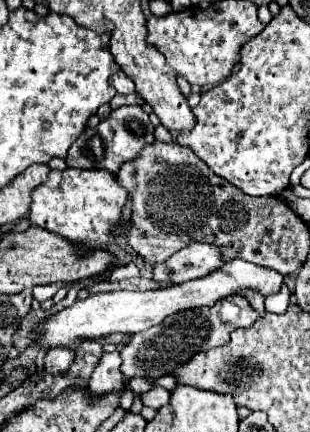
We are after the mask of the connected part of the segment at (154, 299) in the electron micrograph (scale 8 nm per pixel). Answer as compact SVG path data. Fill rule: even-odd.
M234 259L230 263L224 263L220 269L214 273L208 273L206 277L180 283L180 285L170 285L164 289L154 289L154 291L110 291L110 293L96 293L90 295L82 301L76 301L72 307L60 311L58 315L46 319L42 323L42 331L38 339L42 341L44 349L58 347L58 345L76 345L84 339L96 339L104 337L110 333L140 333L146 331L152 325L162 323L168 315L184 311L184 309L194 309L194 307L212 307L216 301L242 295L242 289L250 289L254 293L260 293L262 297L278 293L282 287L282 277L266 267Z

